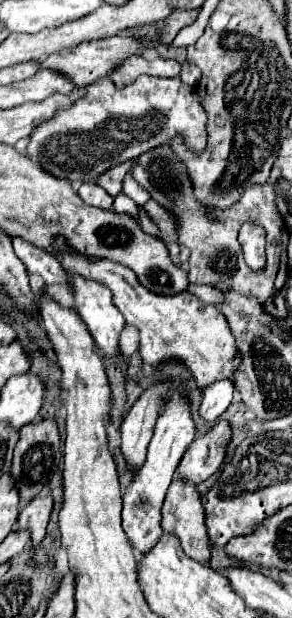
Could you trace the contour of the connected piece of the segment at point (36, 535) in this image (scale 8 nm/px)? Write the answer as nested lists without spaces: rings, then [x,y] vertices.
[[[43,492],[43,494],[35,496],[17,518],[17,526],[29,530],[29,534],[31,534],[31,550],[35,550],[39,546],[39,542],[45,538],[45,528],[49,522],[51,508],[53,508],[53,498]]]

